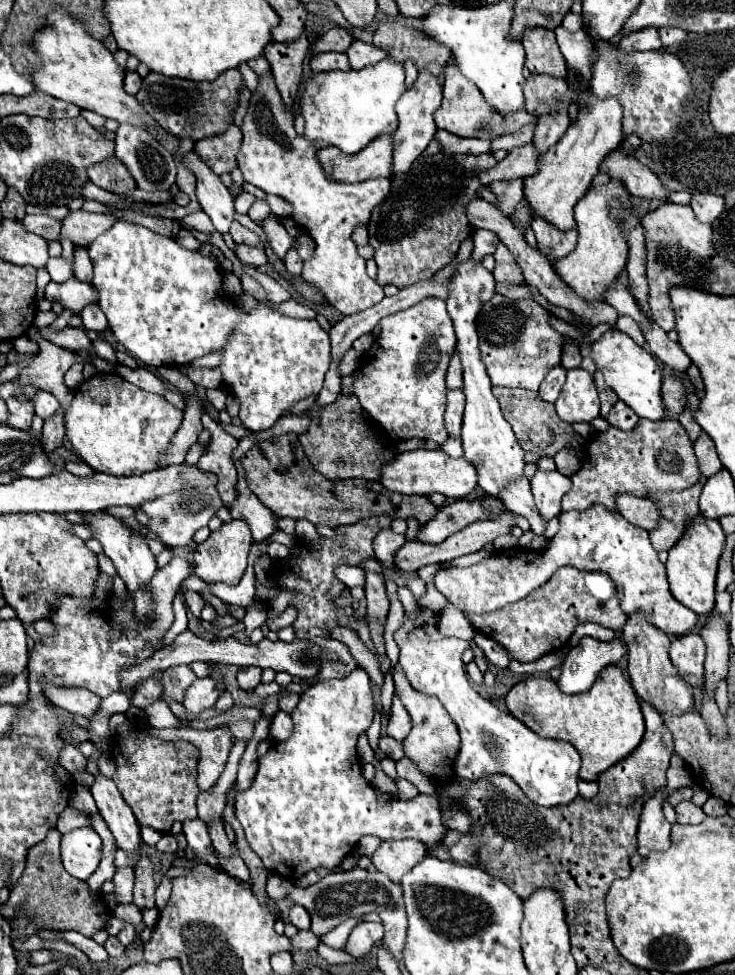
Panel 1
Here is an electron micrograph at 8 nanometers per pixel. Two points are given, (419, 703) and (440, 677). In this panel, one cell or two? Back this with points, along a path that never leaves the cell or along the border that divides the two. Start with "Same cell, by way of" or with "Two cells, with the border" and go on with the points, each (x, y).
Two cells, with the border (398, 663), (405, 671), (411, 686), (417, 692), (435, 696), (435, 698), (439, 699), (439, 702), (443, 704), (449, 716), (457, 725), (460, 740)

